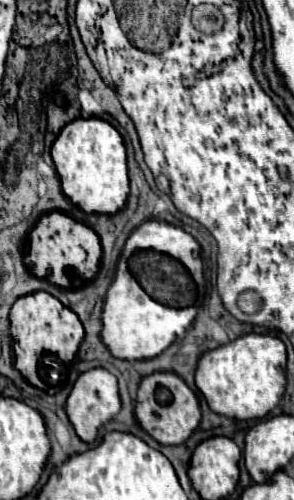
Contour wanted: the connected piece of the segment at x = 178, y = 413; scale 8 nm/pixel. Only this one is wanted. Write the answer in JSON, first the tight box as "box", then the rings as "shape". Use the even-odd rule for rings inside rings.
{"box":[135,372,201,444],"shape":[[[153,372],[139,384],[135,398],[135,416],[139,426],[159,444],[183,444],[199,426],[201,410],[193,390],[173,372]]]}

